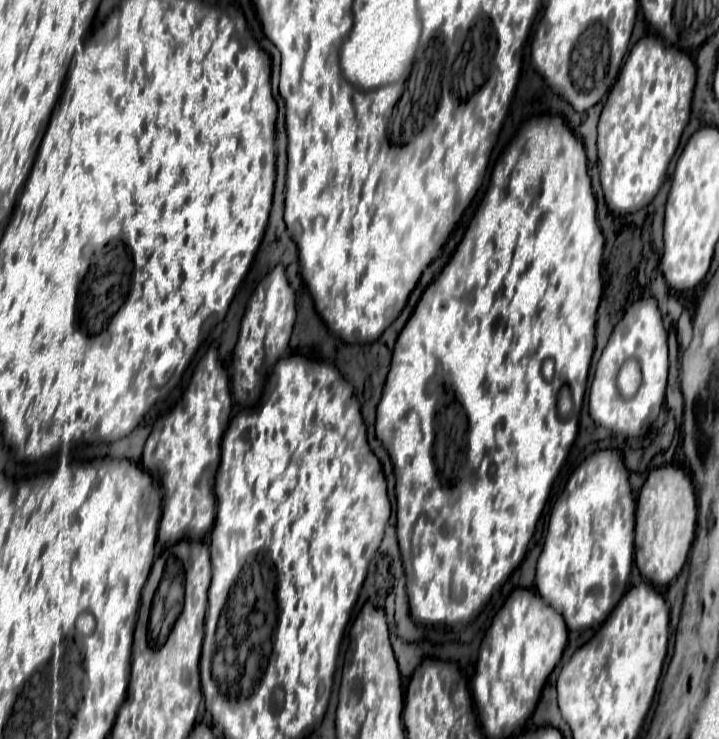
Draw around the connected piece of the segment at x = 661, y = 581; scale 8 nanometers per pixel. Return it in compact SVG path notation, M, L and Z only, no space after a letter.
M674 464L652 468L636 500L636 564L648 582L666 588L682 570L696 530L696 494L692 480Z

